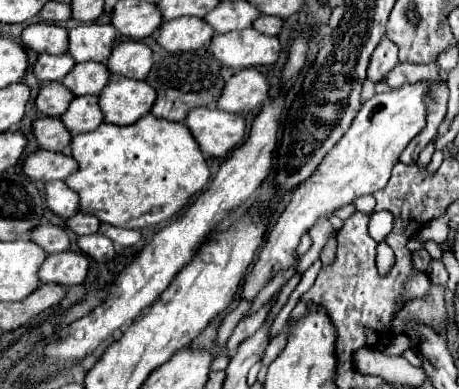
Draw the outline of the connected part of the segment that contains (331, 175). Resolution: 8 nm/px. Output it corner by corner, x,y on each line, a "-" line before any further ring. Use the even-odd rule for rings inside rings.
421,80
417,84
393,88
385,94
375,94
371,100
365,102
351,128
317,166
315,176
305,180
305,184
301,184
291,194
291,200
271,228
255,266
245,276
241,296
253,300
275,272
293,266
293,262
297,260
295,248
299,244
299,238
317,222
317,218
333,214
337,208
351,204
363,194
375,194
377,190
385,188
393,166
399,162
399,154
421,132
421,128
425,128
427,108
423,98
425,94
429,94
429,88
429,80

